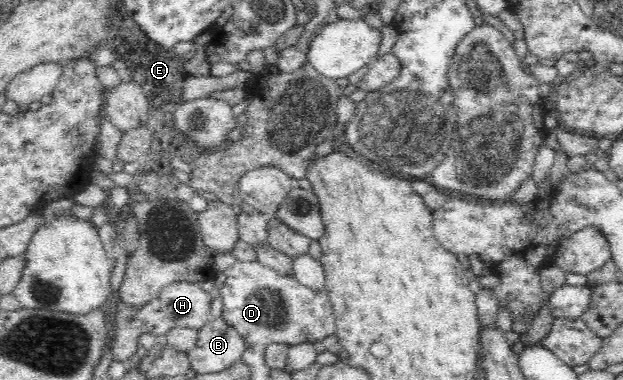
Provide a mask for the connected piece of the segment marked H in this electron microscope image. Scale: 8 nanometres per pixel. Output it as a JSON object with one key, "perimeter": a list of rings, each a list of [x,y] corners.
{"perimeter":[[[177,281],[165,285],[158,297],[140,309],[130,308],[120,300],[114,312],[116,321],[116,334],[112,343],[114,358],[128,364],[130,357],[138,349],[138,339],[142,333],[152,333],[156,336],[167,335],[171,329],[176,327],[199,330],[203,325],[212,321],[212,315],[210,315],[212,301],[212,297],[207,291],[202,290],[199,284],[188,281]]]}

